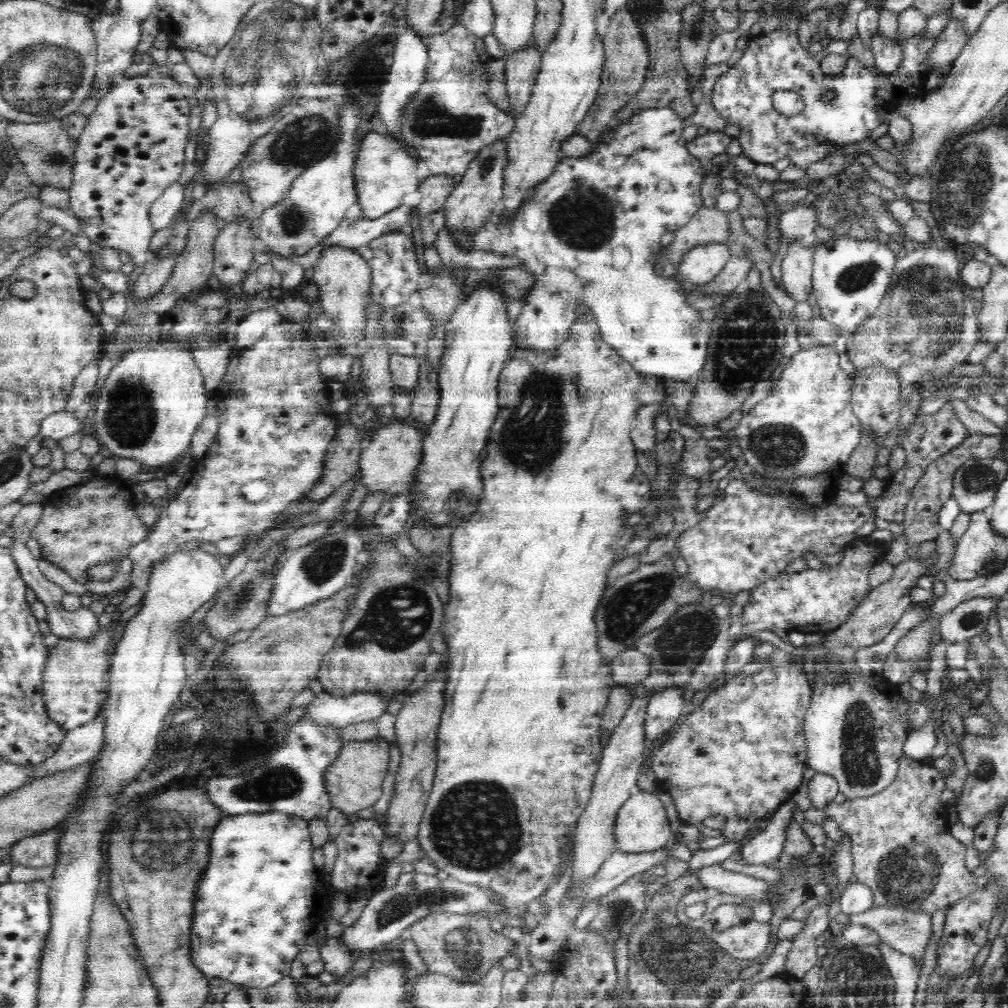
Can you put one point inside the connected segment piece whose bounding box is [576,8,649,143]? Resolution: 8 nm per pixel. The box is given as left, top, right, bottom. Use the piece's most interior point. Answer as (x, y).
(626, 56)

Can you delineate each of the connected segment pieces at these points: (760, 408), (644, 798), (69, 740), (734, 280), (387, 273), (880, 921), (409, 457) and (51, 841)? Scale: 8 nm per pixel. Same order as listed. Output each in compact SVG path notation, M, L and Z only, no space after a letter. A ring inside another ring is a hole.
M819 344L806 350L800 349L798 354L792 356L790 363L778 371L770 395L744 414L732 432L720 432L719 438L734 438L752 472L766 480L796 480L838 470L836 464L846 464L850 460L850 454L860 444L863 435L861 423L851 405L853 379L846 375L838 361L839 354L833 345Z
M639 790L619 808L614 827L617 850L621 852L652 852L652 850L662 849L666 846L670 836L672 836L670 820L664 804L658 799L656 792Z
M99 714L94 720L67 731L55 754L42 765L36 766L32 770L32 778L28 780L33 781L58 771L82 766L82 763L92 763L104 747L104 722L106 717Z
M736 256L736 258L730 258L725 265L720 275L712 282L708 282L706 286L698 286L697 290L704 294L730 293L740 282L746 281L748 272L754 264L750 258Z
M394 230L384 233L368 244L363 244L357 250L366 258L371 269L370 300L373 304L381 308L395 307L408 302L410 294L418 290L418 280L422 270L416 259L413 237Z
M872 907L866 912L856 915L848 915L852 925L862 925L870 927L878 934L878 940L886 942L886 945L893 946L900 953L910 954L916 961L923 960L924 952L930 940L932 923L930 923L932 914L926 914L923 910L906 910L901 907Z
M402 422L386 424L376 434L369 435L359 460L359 482L366 487L368 495L382 490L386 493L387 498L394 495L405 496L405 490L414 486L414 470L417 469L423 454L422 441L424 437L424 433L420 432L418 428L414 428L410 424L402 424ZM394 484L400 484L402 490L392 493L390 488Z
M56 827L47 828L36 835L28 835L10 846L10 858L13 864L22 864L30 868L42 868L54 864L58 857L60 833Z

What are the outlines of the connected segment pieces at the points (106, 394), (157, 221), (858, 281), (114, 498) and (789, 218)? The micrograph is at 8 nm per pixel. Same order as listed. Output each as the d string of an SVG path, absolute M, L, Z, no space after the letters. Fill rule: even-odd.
M152 342L146 348L125 352L104 379L94 399L94 426L90 430L115 458L132 458L144 468L166 464L188 450L193 434L206 417L206 402L210 397L190 350L174 346L174 342Z
M174 182L164 189L163 194L152 204L150 219L155 231L174 224L181 209L186 205L184 189L185 186L180 182Z
M834 236L813 249L812 295L821 318L847 336L858 330L881 305L892 276L896 253L878 240Z
M89 469L90 474L86 474L86 478L78 478L78 482L70 482L70 486L66 488L59 489L46 497L44 503L44 510L42 512L42 516L39 518L39 521L35 524L34 528L30 530L32 541L36 544L40 545L41 548L41 558L44 560L48 560L48 562L52 562L52 564L58 566L58 568L62 568L65 572L67 572L72 578L76 579L78 582L82 582L88 588L88 593L94 595L95 597L99 597L102 595L109 595L117 590L126 589L131 586L131 572L132 570L132 559L130 556L126 557L126 554L129 554L130 546L137 545L138 543L145 540L150 534L151 527L147 527L142 523L138 515L136 515L135 505L136 502L134 500L134 495L132 492L132 487L128 485L128 480L122 477L122 474L115 473L114 470L106 470L106 474L102 474L102 470L98 469ZM110 561L110 566L112 561L117 561L117 571L108 579L108 580L98 580L98 579L89 579L88 571L90 566L101 565L102 562Z
M806 204L783 212L778 220L778 230L785 242L785 240L796 240L812 234L817 223L816 211L810 207L810 204Z

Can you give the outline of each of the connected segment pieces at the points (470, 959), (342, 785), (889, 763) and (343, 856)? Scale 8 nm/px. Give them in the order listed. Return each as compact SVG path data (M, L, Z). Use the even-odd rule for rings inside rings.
M432 912L410 926L412 940L416 943L421 960L428 972L446 975L456 982L478 982L498 960L514 952L514 941L496 932L492 932L488 919L480 914L456 914L454 912ZM494 934L494 948L490 946Z
M382 737L345 742L342 750L339 750L338 758L334 759L332 766L323 774L325 776L324 790L331 798L331 805L348 815L374 806L382 796L382 782L388 774L392 749L392 746Z
M816 661L813 671L816 678L803 728L808 748L807 767L834 777L839 784L839 791L847 800L866 798L882 792L897 777L899 764L904 756L904 742L912 731L908 719L909 700L876 690L876 684L867 675L858 674L846 683L838 684L830 677L830 672L827 672L822 662Z
M359 819L356 823L346 823L340 834L333 840L338 847L338 856L333 866L329 887L333 888L336 893L344 895L352 890L358 890L361 896L367 892L367 889L370 889L374 896L376 892L374 889L378 890L383 886L384 868L381 866L384 859L381 857L381 842L384 838L385 831L375 819Z

